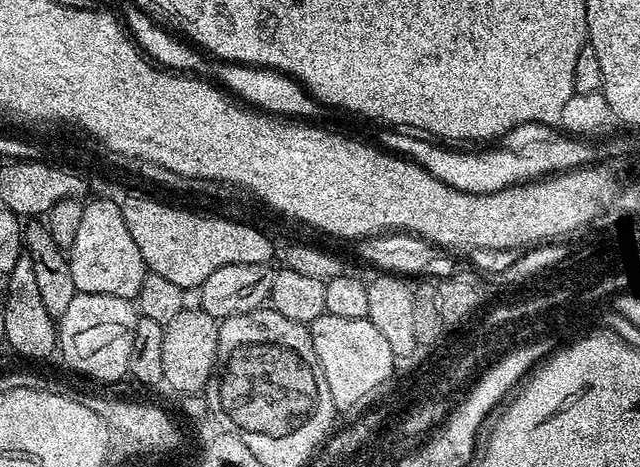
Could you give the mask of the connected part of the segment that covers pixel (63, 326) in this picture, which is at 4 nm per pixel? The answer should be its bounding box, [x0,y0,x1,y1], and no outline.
[56,292,140,381]

